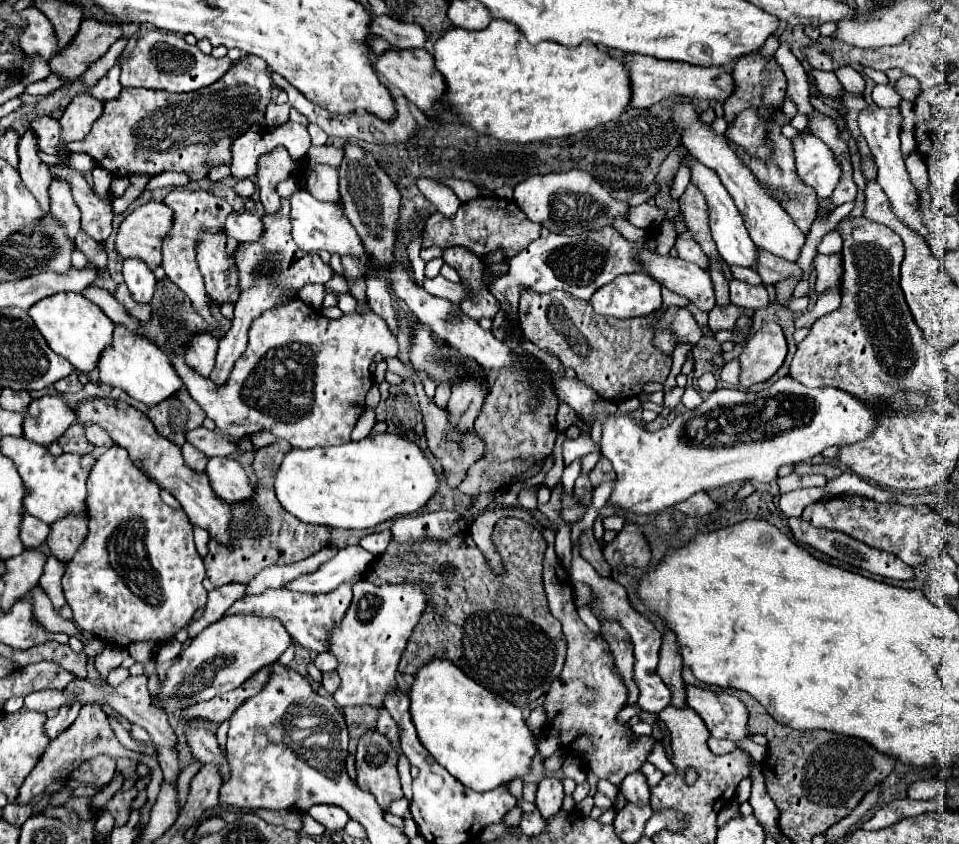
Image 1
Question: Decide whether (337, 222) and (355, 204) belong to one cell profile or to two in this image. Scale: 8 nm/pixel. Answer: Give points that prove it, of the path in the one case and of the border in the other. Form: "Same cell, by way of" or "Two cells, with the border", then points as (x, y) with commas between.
Two cells, with the border (341, 203), (347, 219), (358, 231), (367, 253), (371, 255), (372, 264), (374, 264), (375, 269)

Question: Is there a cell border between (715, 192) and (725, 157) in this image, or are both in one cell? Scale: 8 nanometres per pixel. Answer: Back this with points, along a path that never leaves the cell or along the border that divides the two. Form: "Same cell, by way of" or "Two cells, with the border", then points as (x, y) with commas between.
Two cells, with the border (692, 159), (698, 159), (705, 167), (715, 171), (717, 177), (733, 198), (739, 213), (743, 216), (745, 227), (751, 239), (753, 239), (759, 249)

